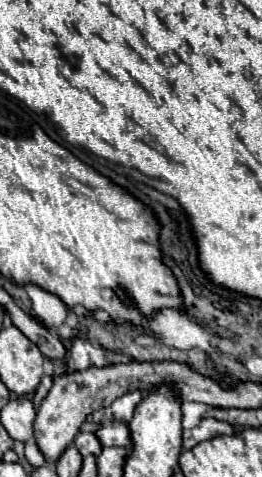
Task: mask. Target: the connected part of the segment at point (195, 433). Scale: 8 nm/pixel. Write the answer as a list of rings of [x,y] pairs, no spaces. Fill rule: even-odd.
[[[209,417],[209,419],[203,419],[201,425],[185,431],[185,449],[193,449],[197,443],[211,439],[215,435],[233,435],[233,433],[237,433],[237,429],[231,423]]]

